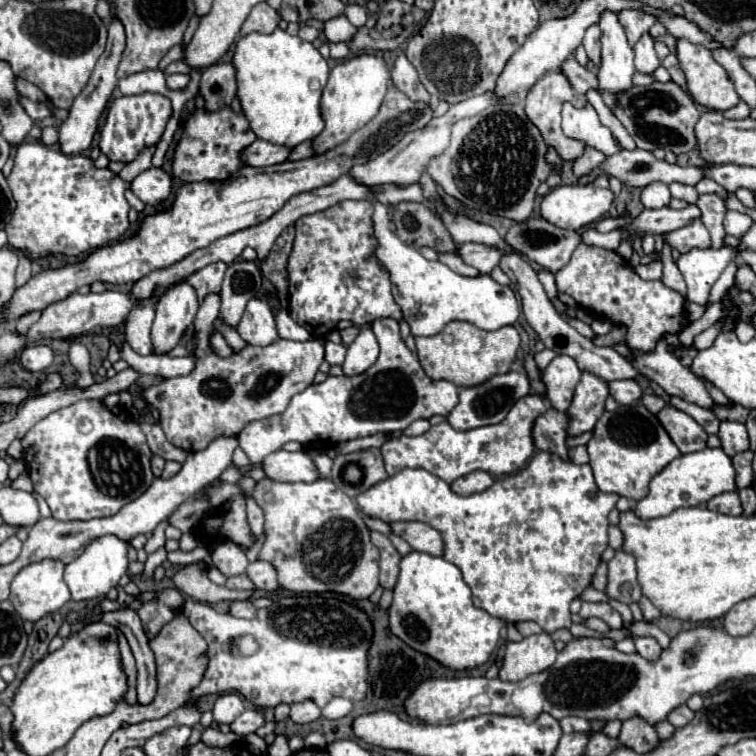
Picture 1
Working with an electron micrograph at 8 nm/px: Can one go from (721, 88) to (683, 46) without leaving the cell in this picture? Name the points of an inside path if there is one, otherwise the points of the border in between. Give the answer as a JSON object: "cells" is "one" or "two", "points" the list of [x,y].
{"cells":"one","points":[[713,89],[707,71]]}

